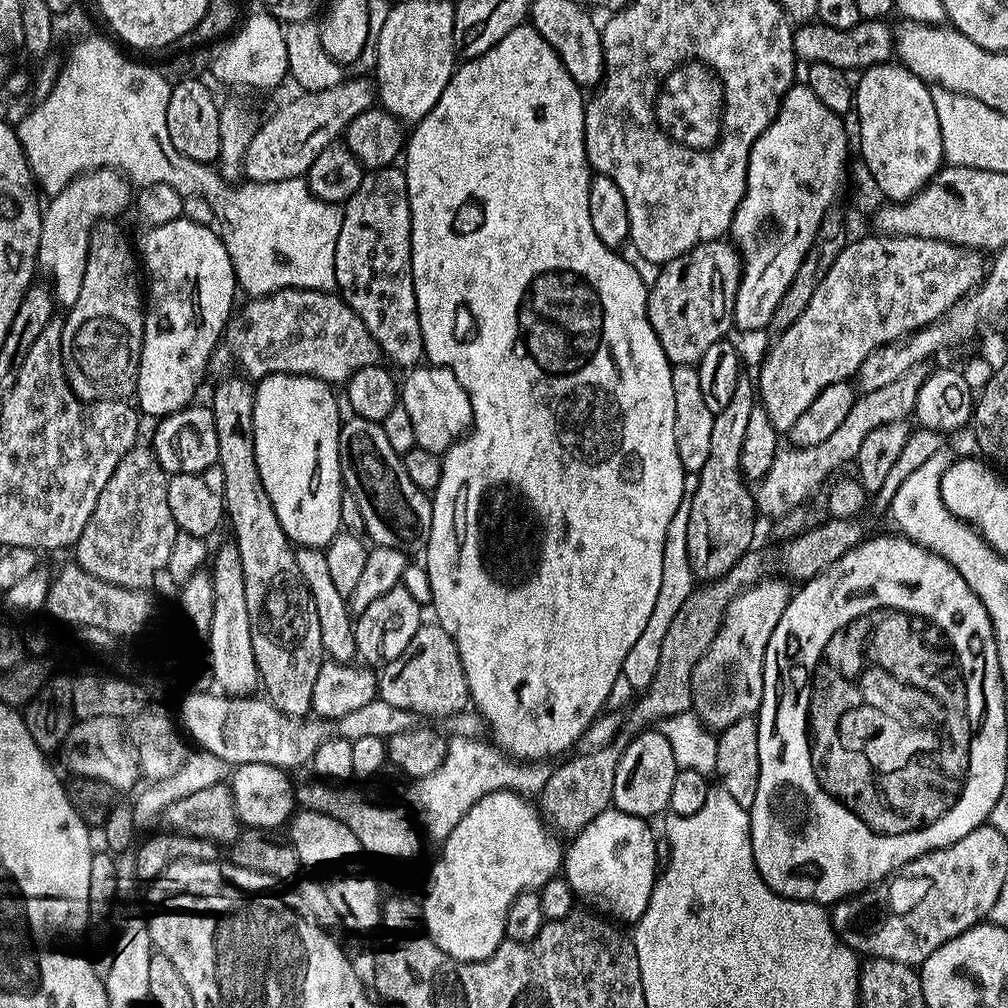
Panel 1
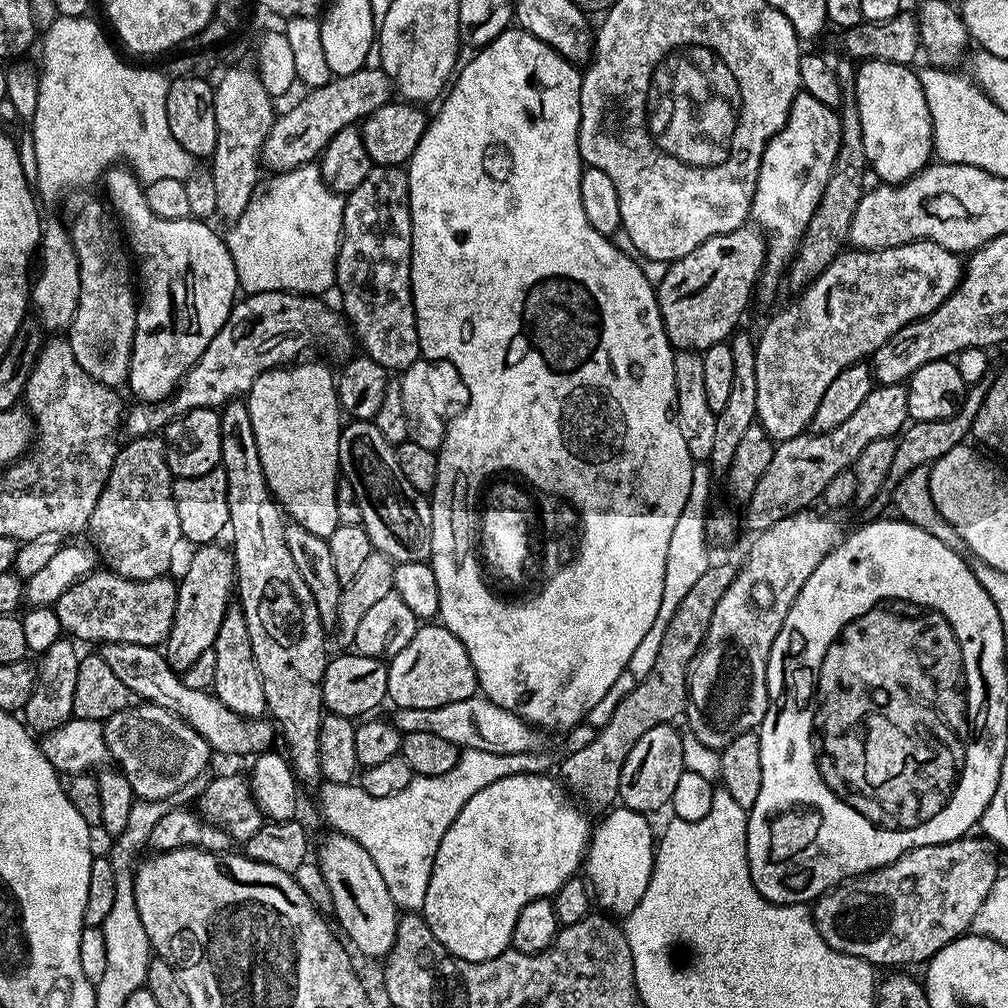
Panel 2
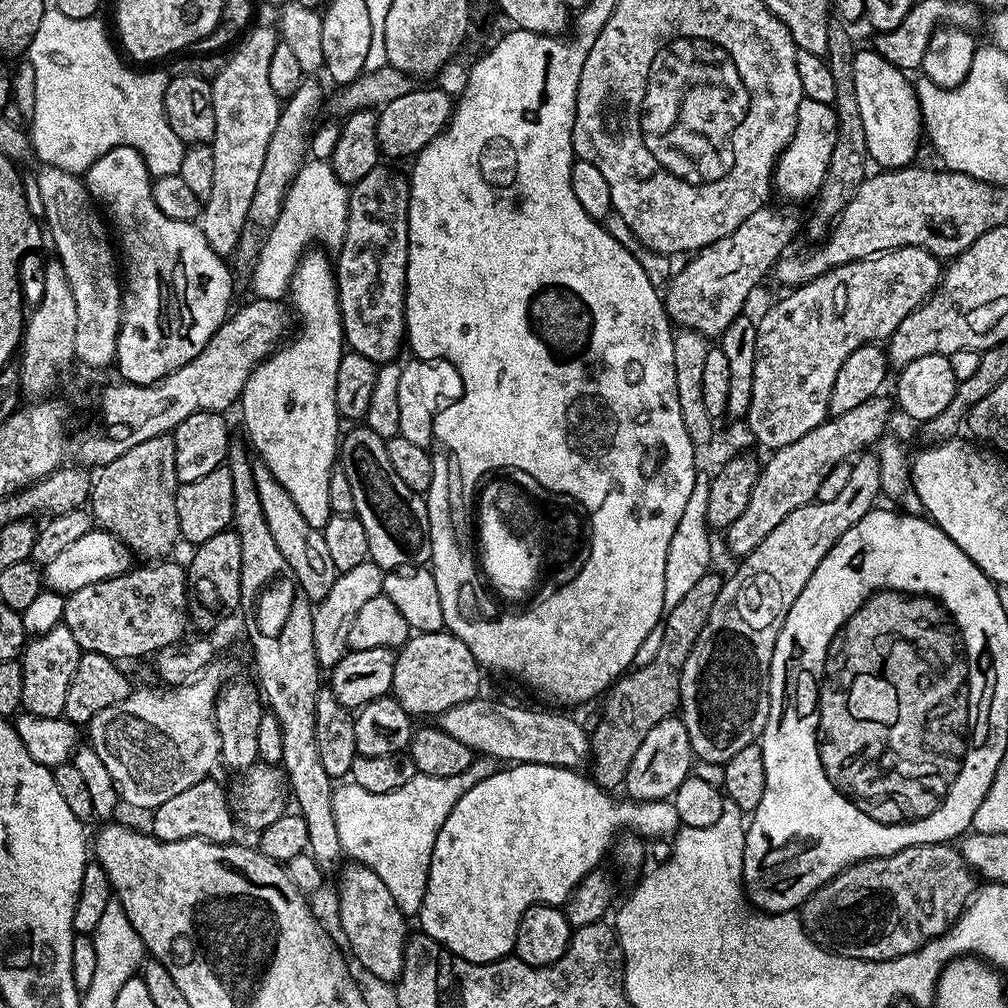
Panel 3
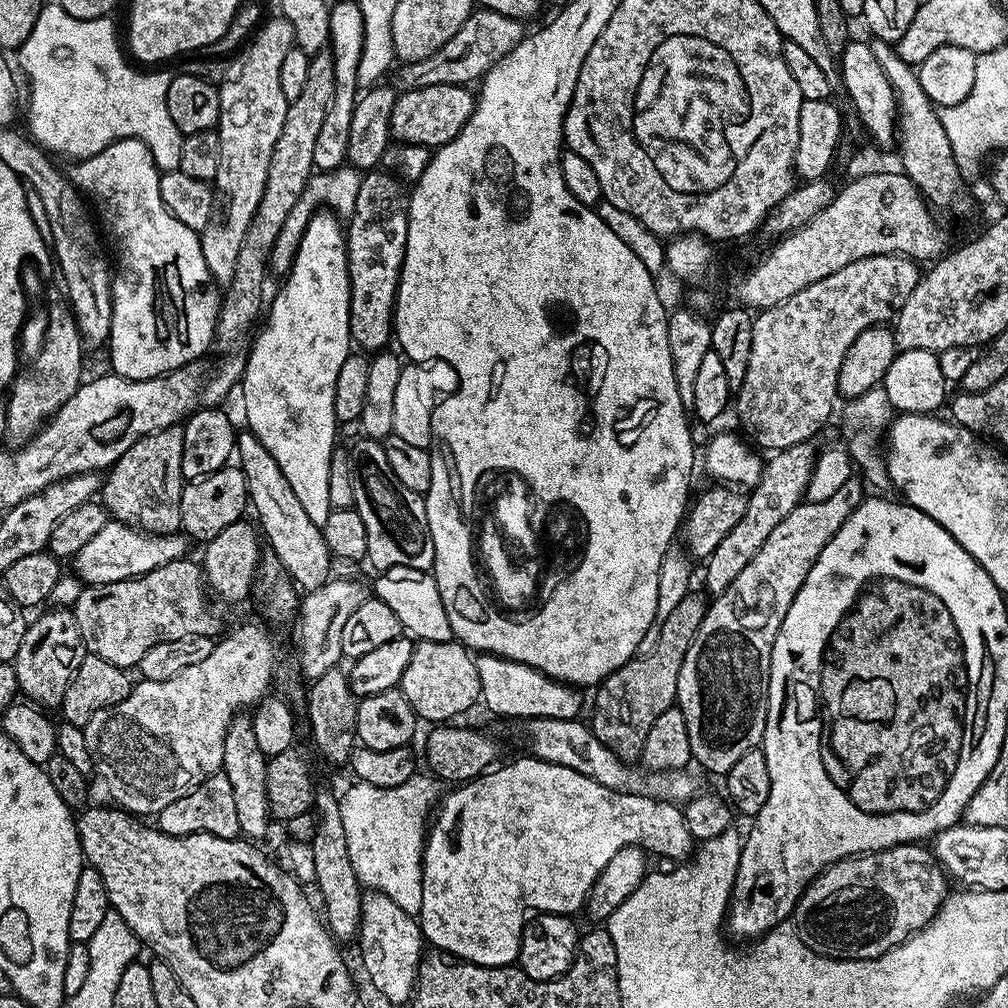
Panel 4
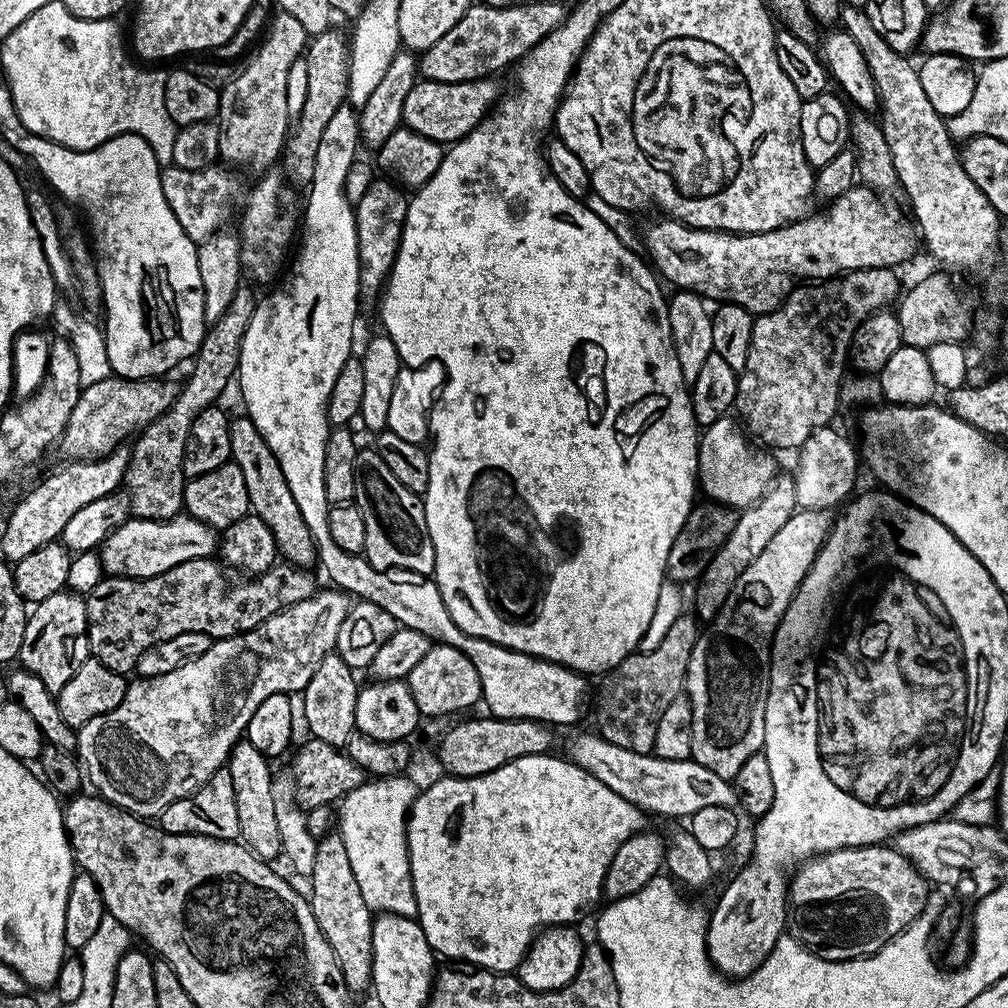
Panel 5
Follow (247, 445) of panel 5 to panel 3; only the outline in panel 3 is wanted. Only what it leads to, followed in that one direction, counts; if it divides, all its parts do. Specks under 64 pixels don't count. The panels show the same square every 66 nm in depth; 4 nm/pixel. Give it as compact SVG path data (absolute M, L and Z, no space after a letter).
M263 462L253 463L252 469L254 470L254 486L258 490L258 498L262 502L262 514L266 518L266 526L270 526L270 534L274 534L274 542L278 542L278 550L282 550L282 558L286 558L286 562L290 562L301 586L318 583L324 576L324 572L320 568L326 570L332 568L323 531L310 526L310 522L306 522L306 518L302 518L302 510L298 510L298 506L294 506L294 498L290 498L290 494L286 494L282 482L278 482L278 478L274 478L274 474Z

